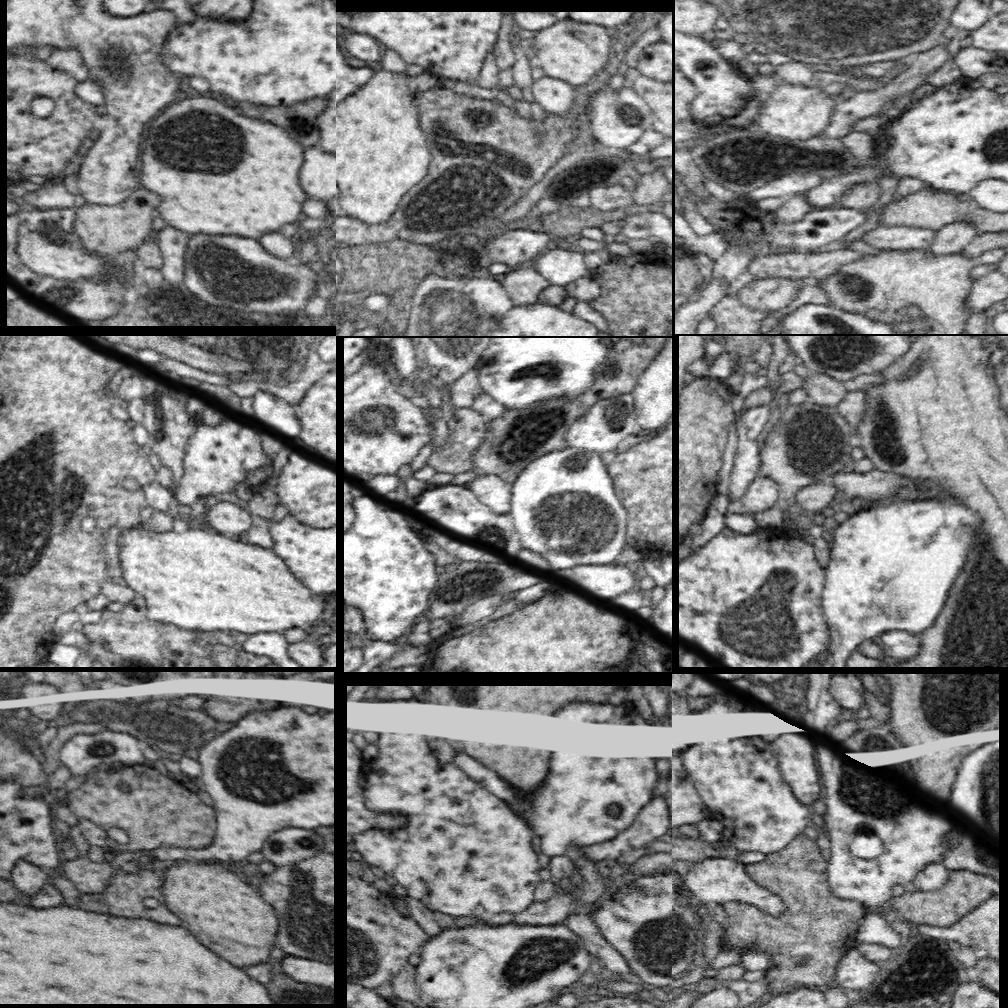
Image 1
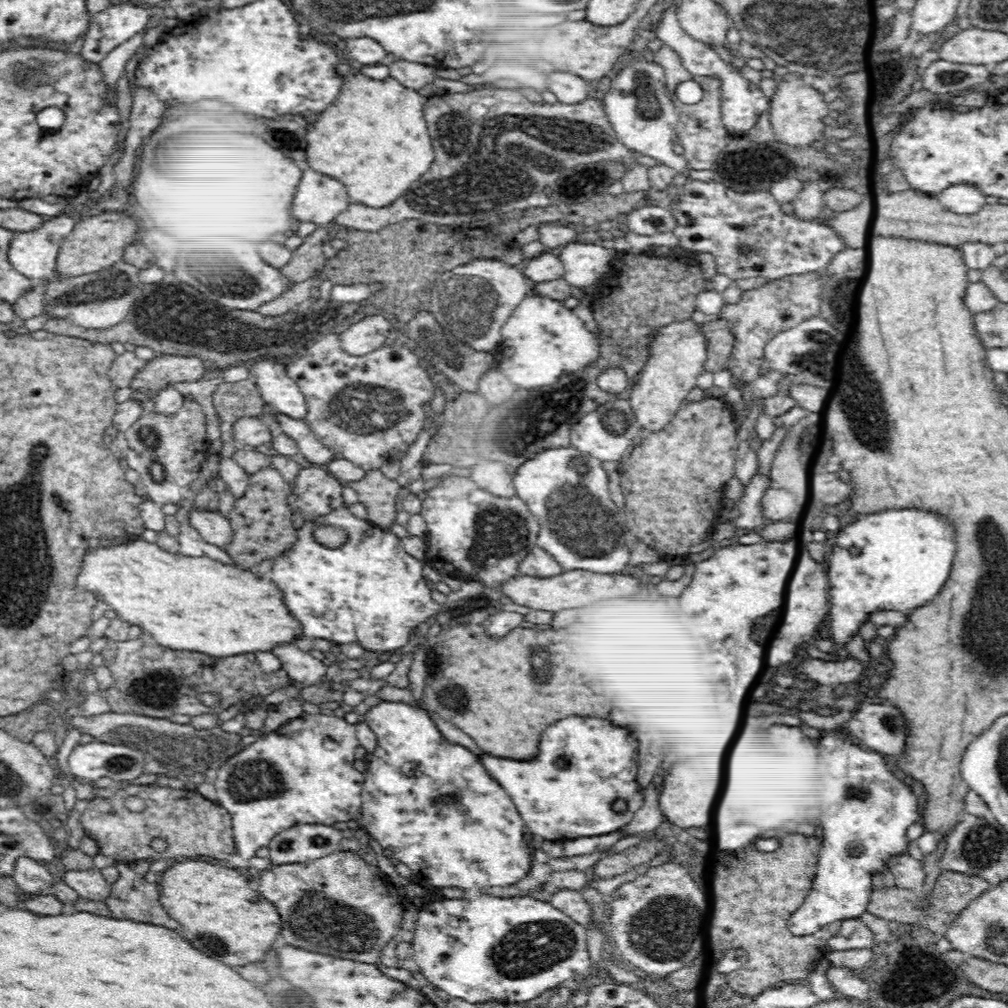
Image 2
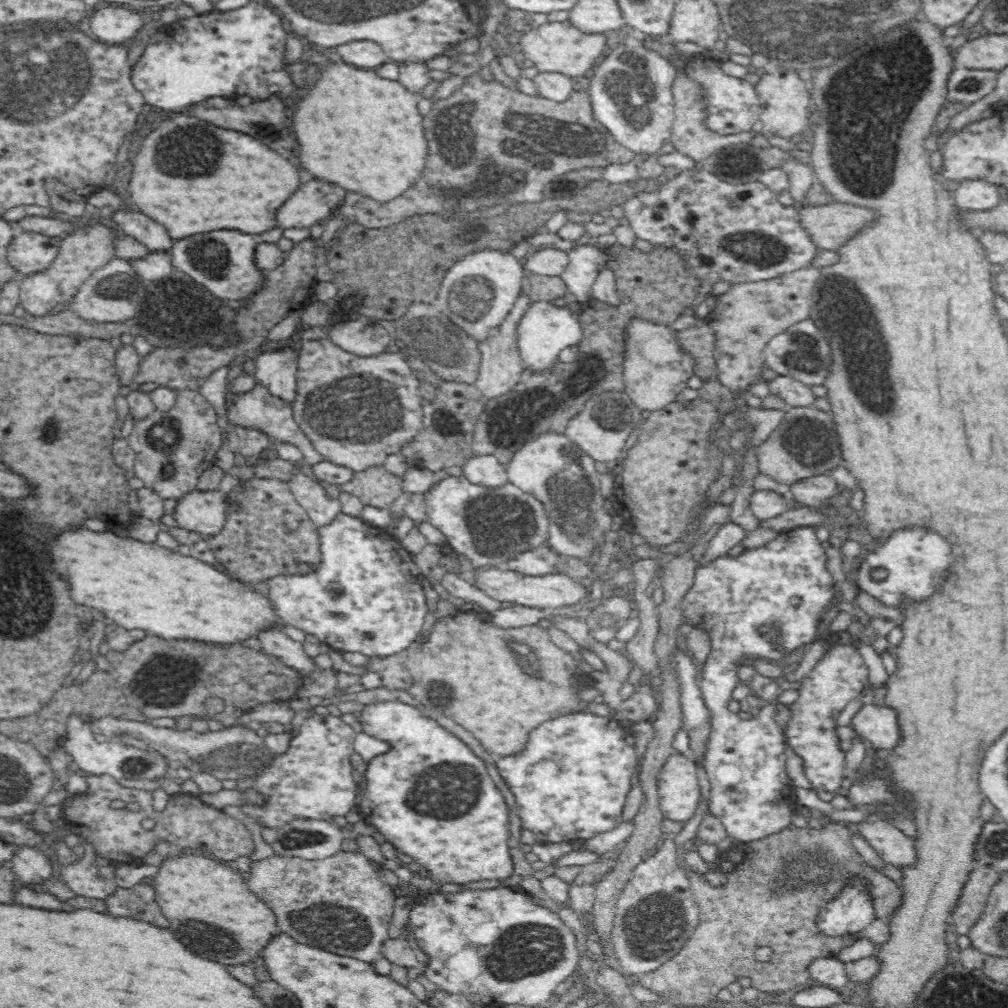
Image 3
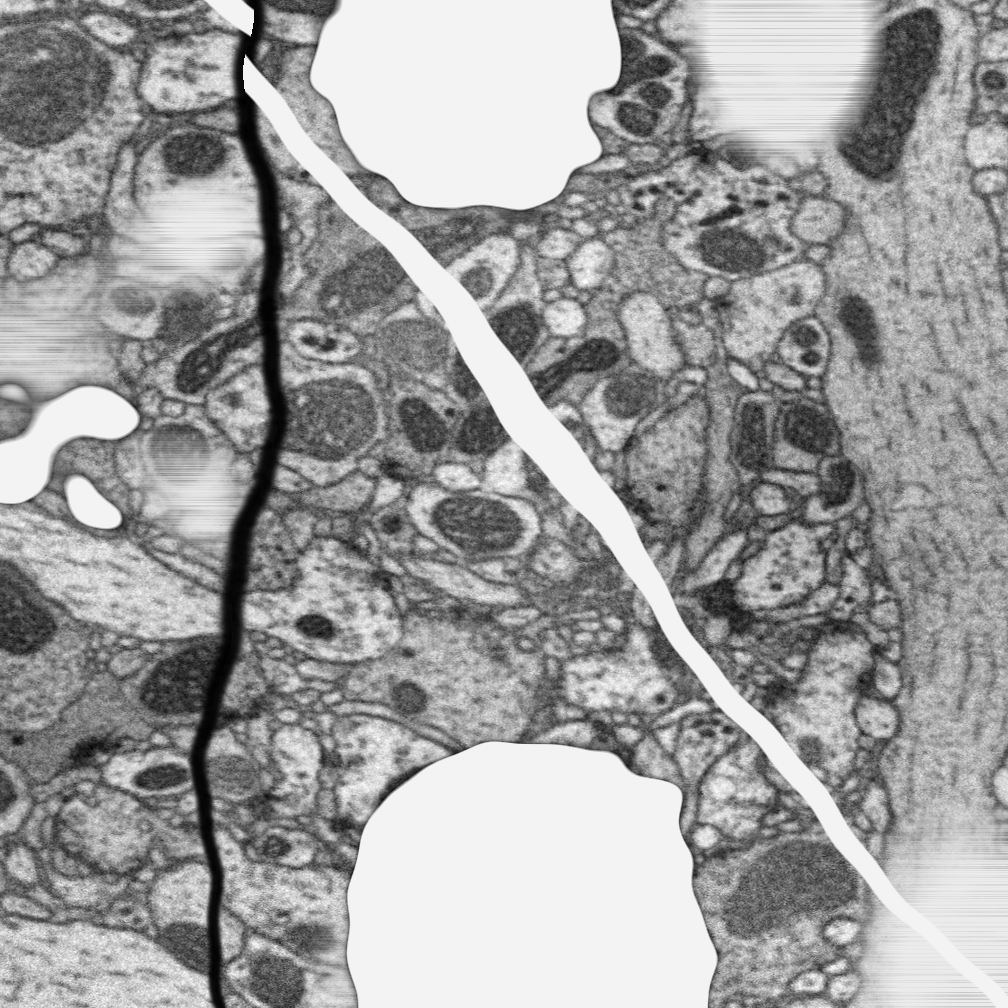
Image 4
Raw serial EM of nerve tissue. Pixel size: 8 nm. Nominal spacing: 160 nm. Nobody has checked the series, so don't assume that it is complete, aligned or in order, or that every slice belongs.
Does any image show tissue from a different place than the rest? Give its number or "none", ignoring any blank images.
none

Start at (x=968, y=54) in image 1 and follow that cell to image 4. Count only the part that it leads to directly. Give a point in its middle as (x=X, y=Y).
(x=1000, y=79)

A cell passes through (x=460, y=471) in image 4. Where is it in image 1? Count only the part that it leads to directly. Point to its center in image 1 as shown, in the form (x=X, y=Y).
(x=494, y=492)

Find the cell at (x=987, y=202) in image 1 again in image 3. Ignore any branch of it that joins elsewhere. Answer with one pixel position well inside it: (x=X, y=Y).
(x=977, y=195)

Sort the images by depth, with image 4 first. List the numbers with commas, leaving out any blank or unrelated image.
4, 3, 2, 1

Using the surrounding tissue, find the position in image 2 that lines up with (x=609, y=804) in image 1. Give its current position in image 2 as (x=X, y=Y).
(x=602, y=793)

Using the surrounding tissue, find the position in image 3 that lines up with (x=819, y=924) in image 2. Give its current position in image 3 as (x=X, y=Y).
(x=832, y=926)

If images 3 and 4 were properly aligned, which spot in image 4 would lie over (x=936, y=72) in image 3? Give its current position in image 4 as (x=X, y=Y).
(x=948, y=61)

